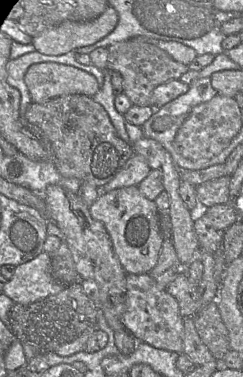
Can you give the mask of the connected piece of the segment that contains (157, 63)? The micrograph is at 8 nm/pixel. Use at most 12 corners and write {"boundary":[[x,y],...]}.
{"boundary":[[138,36],[108,47],[133,105],[150,106],[157,86],[188,65]]}

